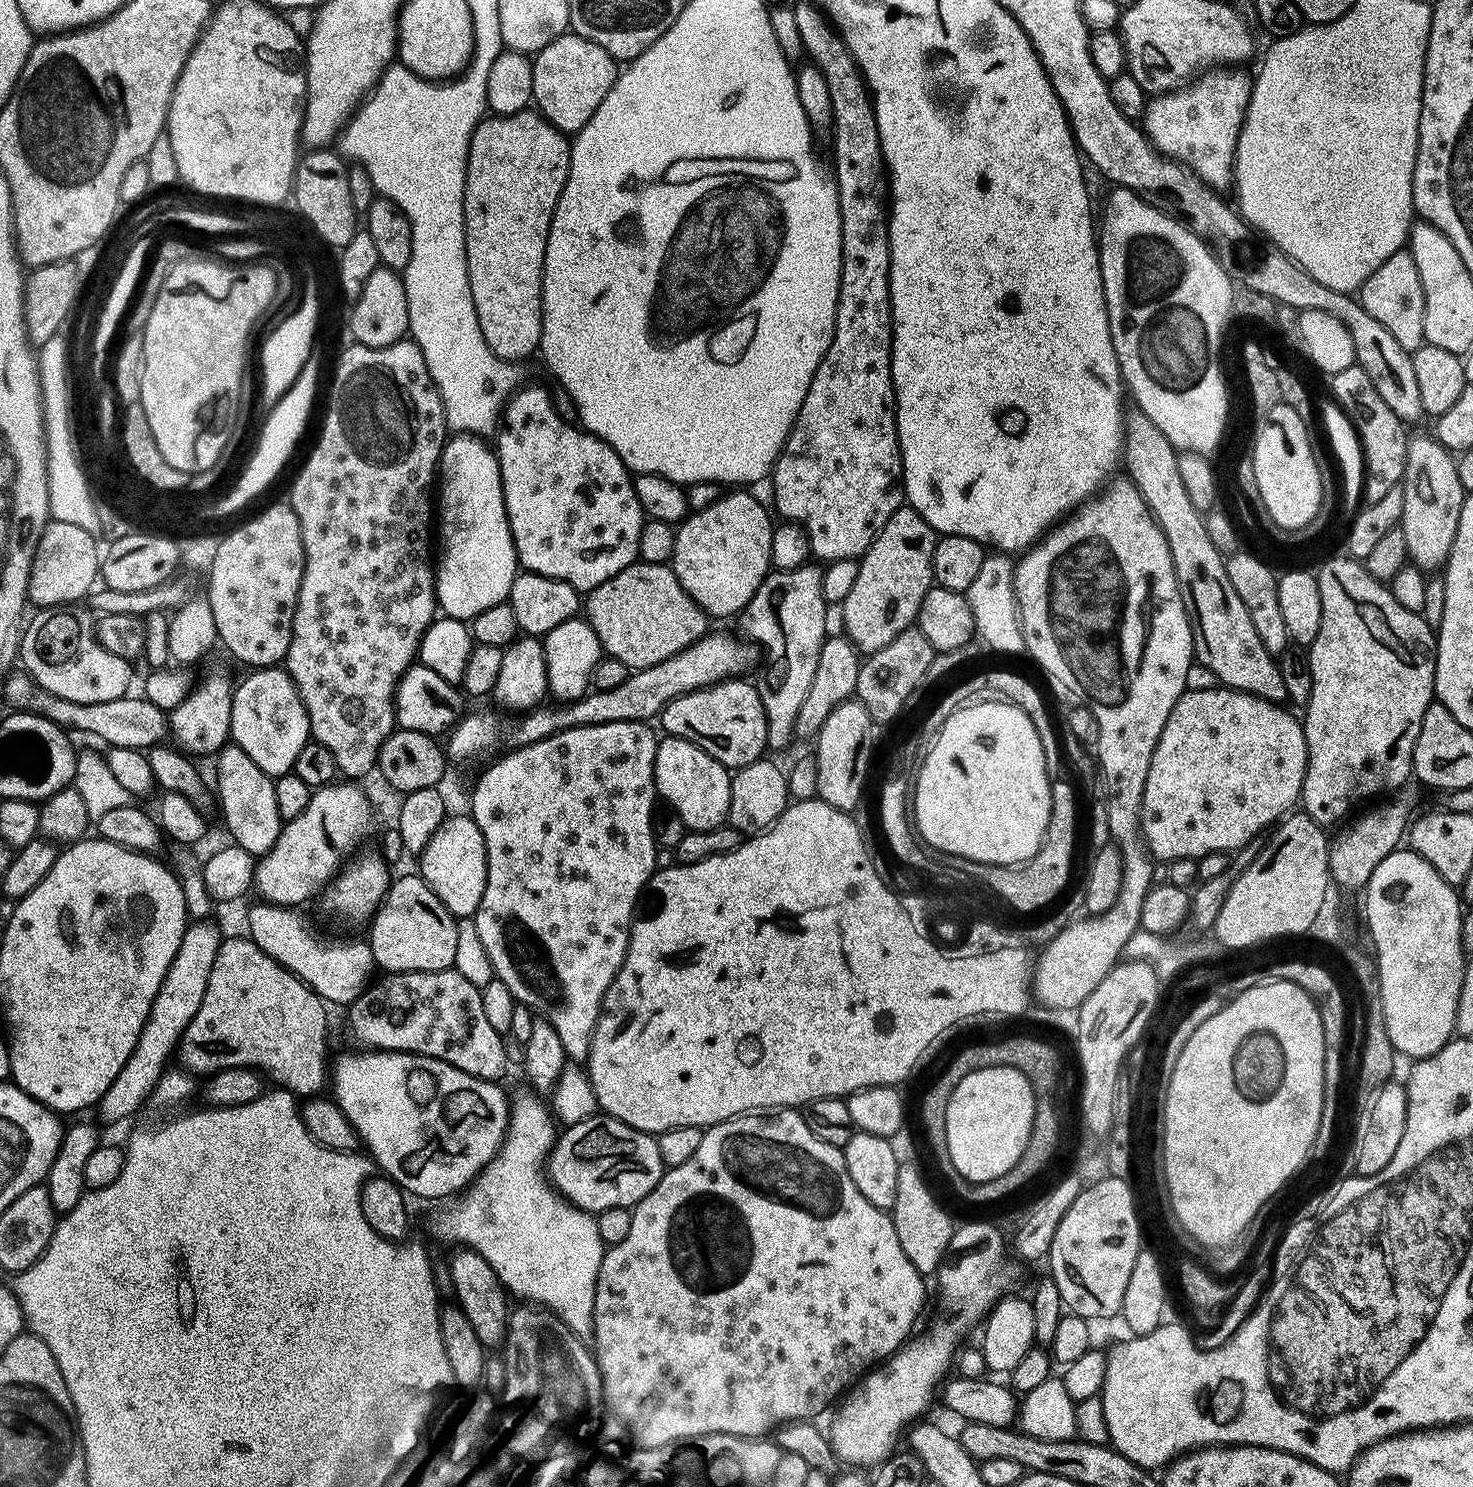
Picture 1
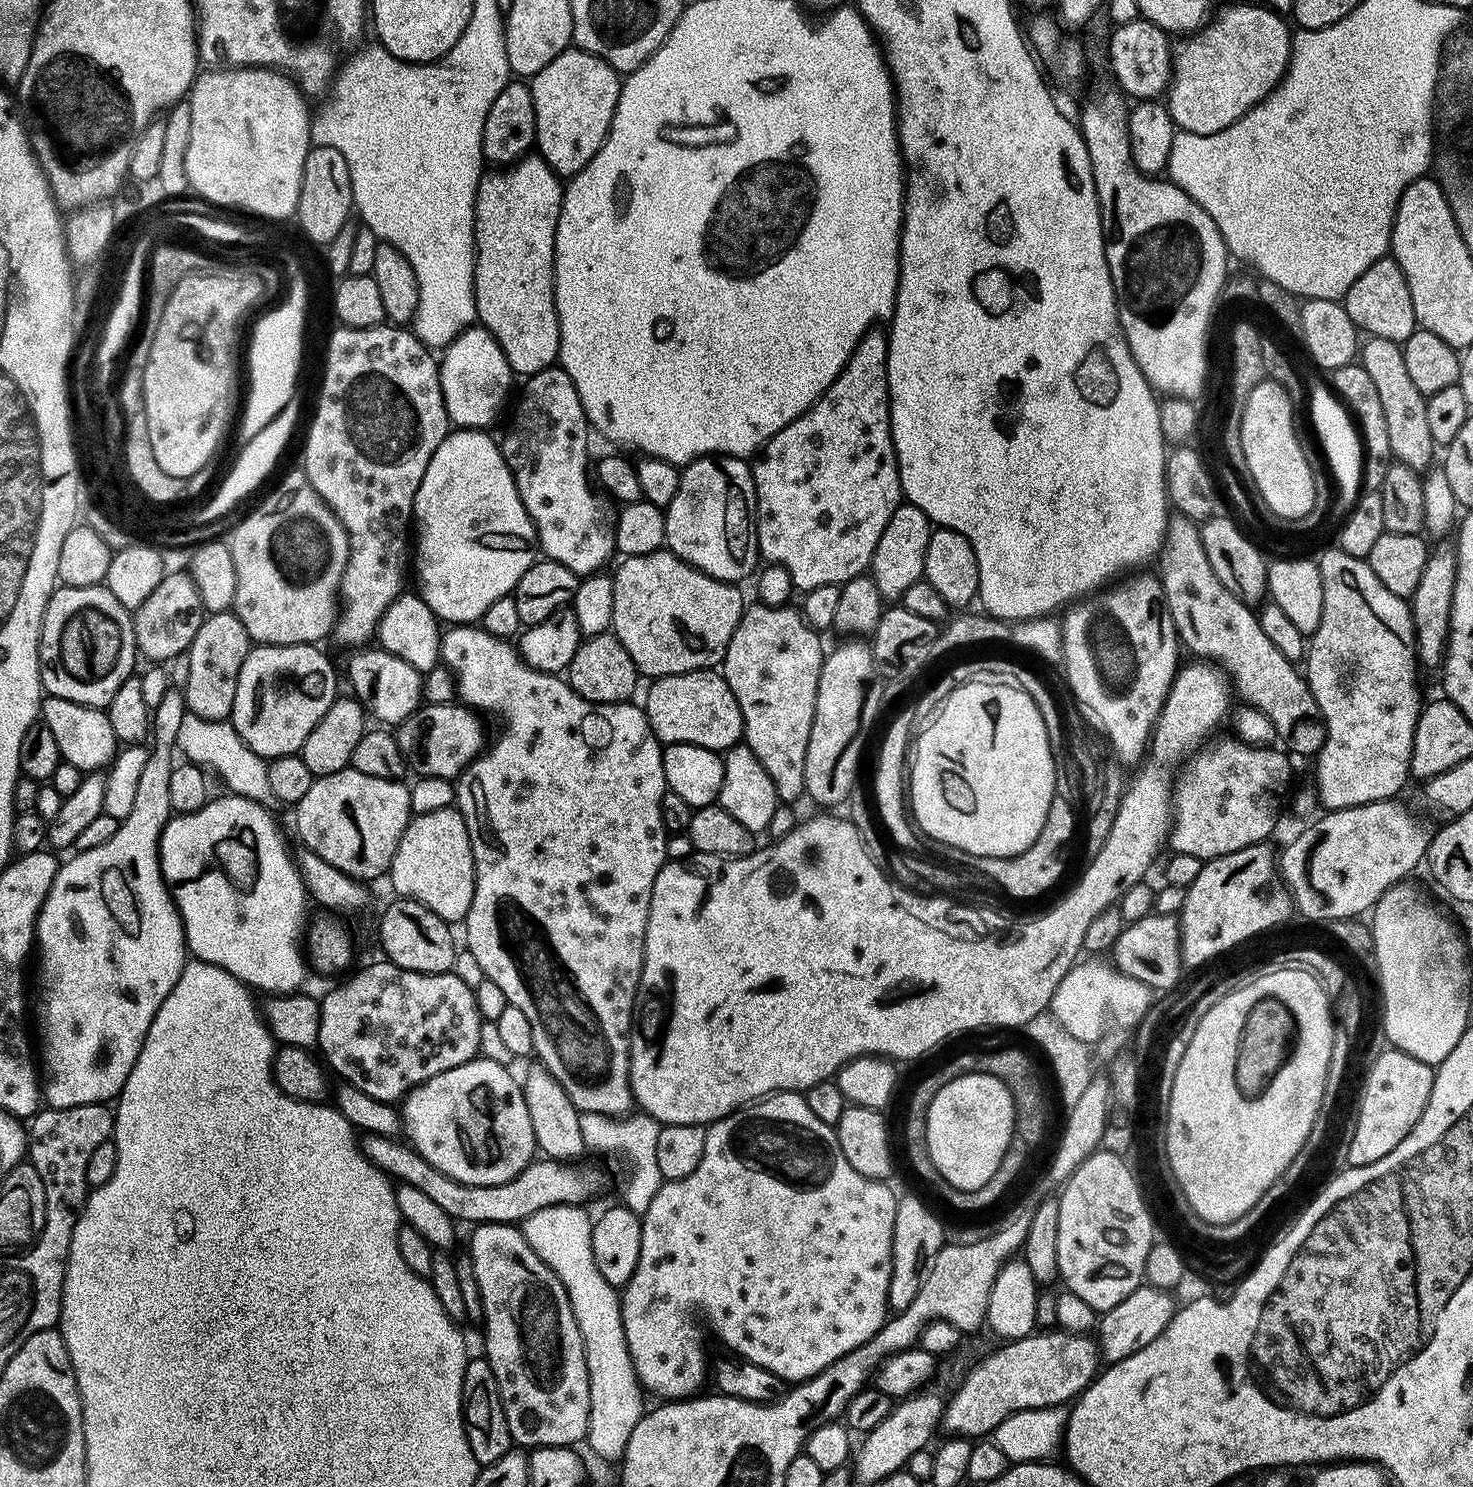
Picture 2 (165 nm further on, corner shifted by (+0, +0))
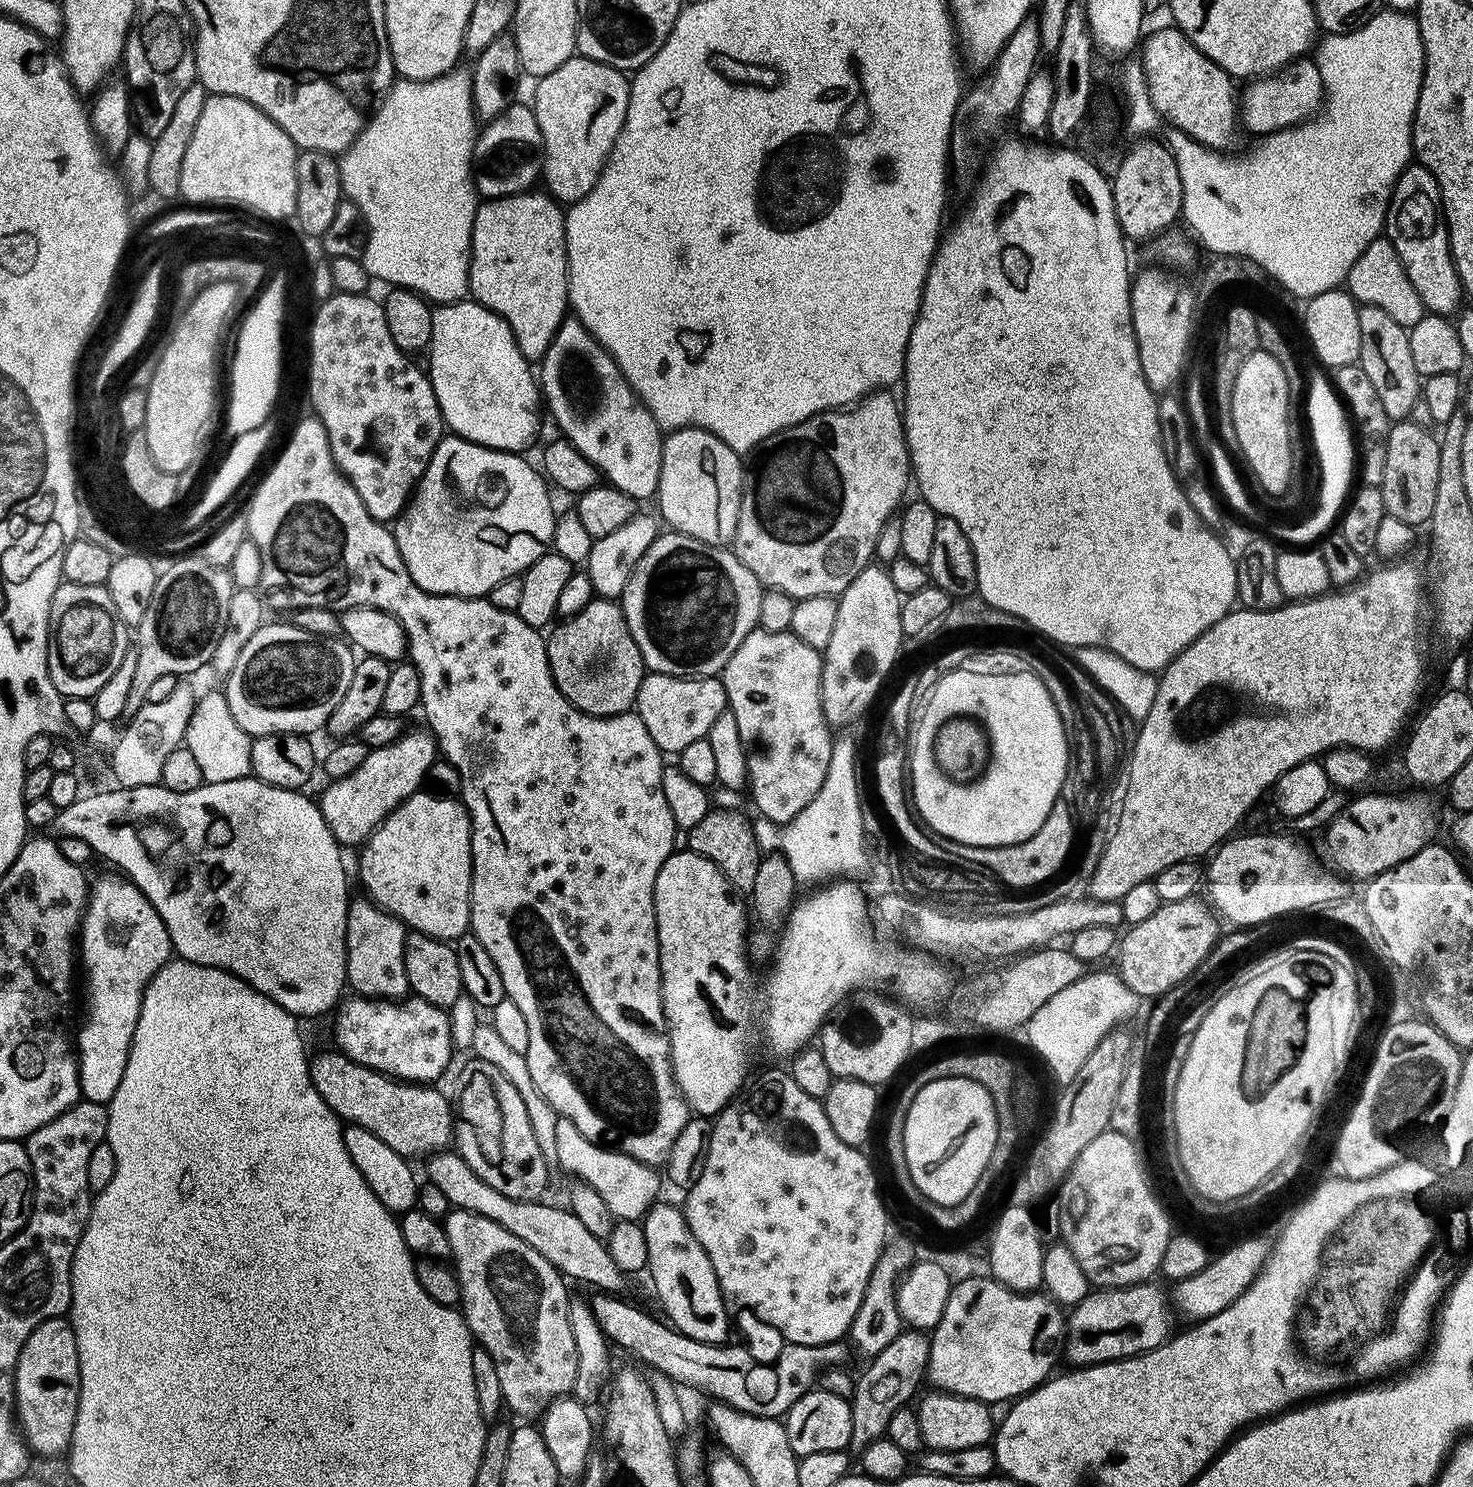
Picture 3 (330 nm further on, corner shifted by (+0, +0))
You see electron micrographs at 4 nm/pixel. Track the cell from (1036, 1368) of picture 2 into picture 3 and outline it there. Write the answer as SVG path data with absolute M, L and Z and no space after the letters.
M1156 1282L1132 1284L1129 1288L1101 1288L1088 1293L1080 1304L1067 1313L1066 1339L1062 1344L1062 1352L1068 1355L1069 1365L1076 1368L1092 1368L1096 1364L1109 1364L1115 1360L1128 1360L1132 1356L1140 1356L1143 1352L1162 1346L1173 1335L1173 1309L1170 1307L1170 1296L1167 1291L1156 1285Z

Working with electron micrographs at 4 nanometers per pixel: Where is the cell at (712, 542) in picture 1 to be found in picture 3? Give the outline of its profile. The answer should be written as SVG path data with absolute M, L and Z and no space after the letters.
M677 428L669 431L663 437L663 441L662 470L654 497L655 503L660 503L659 515L662 520L664 515L667 527L671 531L681 532L690 538L698 538L698 542L706 542L719 548L731 545L738 530L740 495L744 492L745 465L742 463L741 453L730 450L726 442L701 428Z

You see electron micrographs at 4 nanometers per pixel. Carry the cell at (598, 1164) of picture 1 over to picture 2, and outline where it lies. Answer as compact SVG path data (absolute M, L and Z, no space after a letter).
M373 1132L361 1135L358 1143L368 1161L385 1176L401 1184L415 1186L427 1194L453 1221L465 1220L468 1226L477 1224L519 1225L538 1210L553 1208L559 1204L587 1205L591 1196L596 1196L604 1188L604 1176L596 1168L582 1162L536 1158L510 1182L498 1186L474 1186L463 1184L435 1168L416 1149L393 1136L379 1136Z

